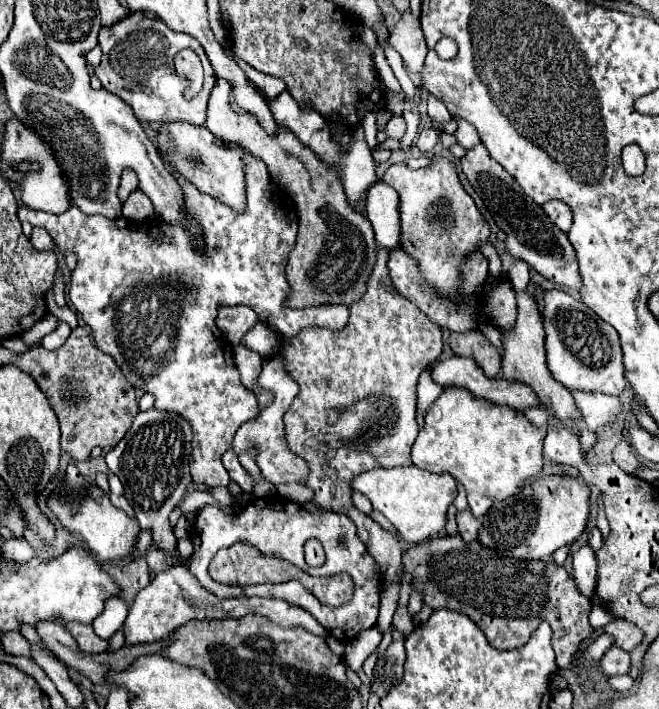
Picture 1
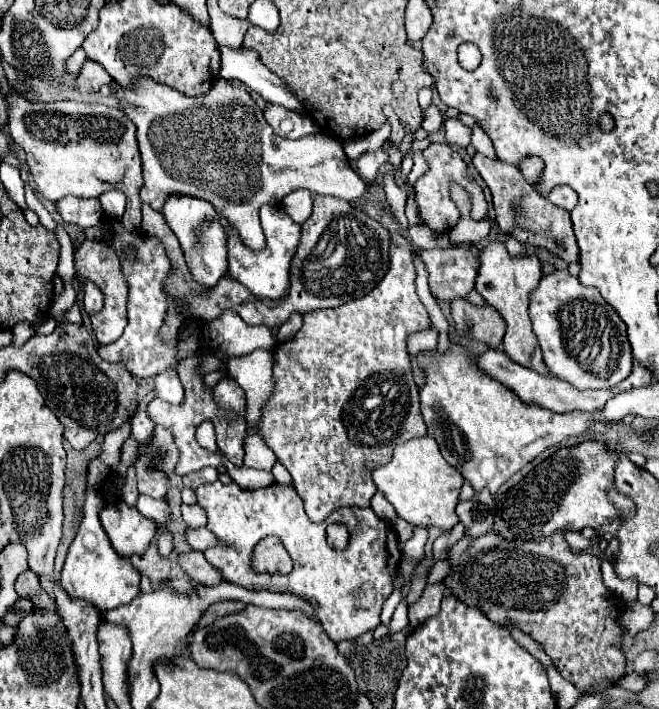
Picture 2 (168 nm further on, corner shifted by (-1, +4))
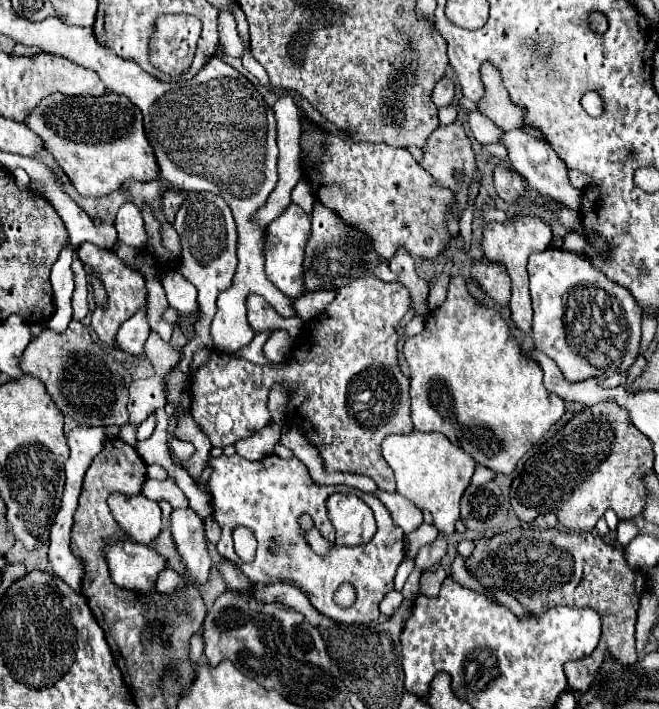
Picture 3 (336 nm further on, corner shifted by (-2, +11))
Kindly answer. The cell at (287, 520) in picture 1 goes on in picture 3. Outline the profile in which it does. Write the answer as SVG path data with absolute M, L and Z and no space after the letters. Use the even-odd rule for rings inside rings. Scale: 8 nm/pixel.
M268 454L262 460L248 462L242 456L220 456L210 458L212 466L212 508L214 518L222 528L222 536L216 544L218 552L234 562L254 584L274 584L274 582L286 582L296 588L300 588L304 594L308 594L308 600L312 606L322 612L324 616L344 622L344 624L368 624L380 616L378 604L382 598L394 588L394 574L398 564L404 560L404 532L402 528L394 526L390 520L390 512L386 506L374 496L366 494L358 488L350 488L344 484L338 486L320 486L316 484L308 468L298 460L282 460L276 454ZM334 492L354 492L360 496L378 518L378 532L368 544L362 546L336 546L334 542L334 528L326 514L326 498ZM308 514L314 520L314 526L322 534L324 540L328 540L334 548L326 556L316 554L310 544L306 544L302 532L300 532L300 516ZM236 526L246 526L254 532L258 540L256 558L252 562L242 562L232 546L232 532ZM350 582L356 588L356 602L350 608L340 608L334 602L334 590L342 584Z

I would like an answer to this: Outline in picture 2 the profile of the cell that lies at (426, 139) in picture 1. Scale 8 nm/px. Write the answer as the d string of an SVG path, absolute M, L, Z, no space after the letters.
M431 105L431 107L425 111L423 129L425 129L429 135L433 135L433 133L437 133L437 131L439 131L441 123L443 123L443 115L441 115L441 111L439 111L437 107L433 107L433 105Z

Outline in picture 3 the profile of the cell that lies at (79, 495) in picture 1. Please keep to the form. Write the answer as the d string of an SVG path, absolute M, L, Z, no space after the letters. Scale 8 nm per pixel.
M112 494L108 498L108 506L116 522L134 542L150 544L162 530L160 506L142 494L138 496Z

